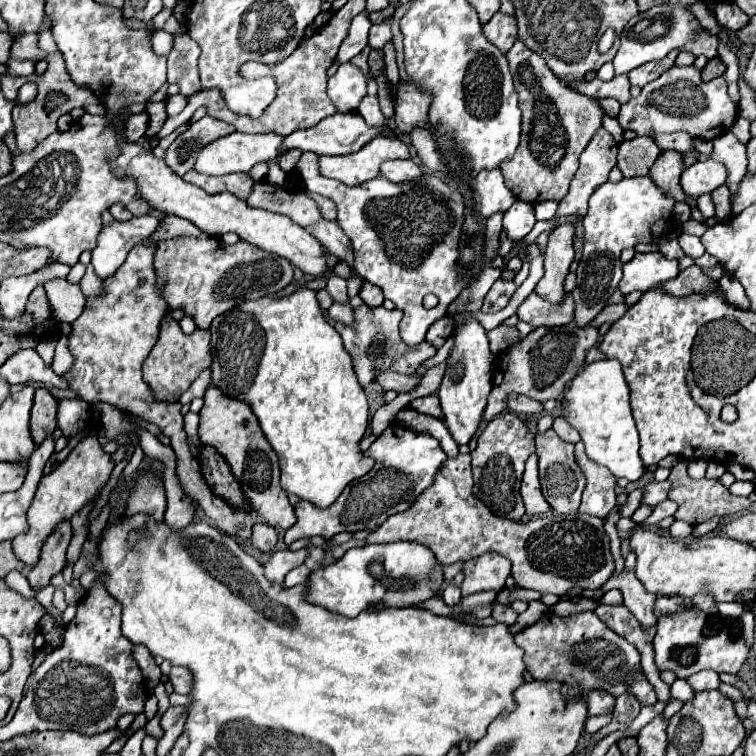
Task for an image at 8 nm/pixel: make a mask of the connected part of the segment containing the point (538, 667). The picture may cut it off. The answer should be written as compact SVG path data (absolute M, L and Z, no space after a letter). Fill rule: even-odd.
M552 612L544 614L536 624L524 628L514 636L514 642L524 650L524 662L526 670L536 678L536 680L556 680L556 682L566 682L570 686L578 686L582 692L590 690L602 690L618 698L620 694L636 694L640 698L640 690L650 692L652 684L648 682L646 674L640 668L640 652L636 650L634 644L630 644L626 638L618 636L612 632L594 612L582 612L582 614L572 614L566 618L560 618Z

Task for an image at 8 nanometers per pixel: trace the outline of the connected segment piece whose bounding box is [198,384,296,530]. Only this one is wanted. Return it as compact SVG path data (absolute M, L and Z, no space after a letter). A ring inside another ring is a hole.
M210 384L204 392L204 406L200 410L200 428L198 436L204 444L214 446L230 464L230 470L234 478L240 482L244 496L248 498L252 510L258 514L258 518L270 526L288 530L294 526L296 516L294 508L288 502L286 492L280 486L280 468L278 468L278 456L268 444L264 432L260 430L258 418L254 416L250 404L226 396L220 388Z

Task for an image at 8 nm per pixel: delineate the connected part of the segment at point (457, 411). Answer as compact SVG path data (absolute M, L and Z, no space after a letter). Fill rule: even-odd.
M468 320L464 326L456 328L456 346L450 352L448 368L440 386L440 404L444 412L446 426L452 434L452 438L458 442L458 445L468 444L470 438L476 434L480 422L482 422L482 412L488 402L488 394L492 390L492 352L488 346L486 330L476 322Z

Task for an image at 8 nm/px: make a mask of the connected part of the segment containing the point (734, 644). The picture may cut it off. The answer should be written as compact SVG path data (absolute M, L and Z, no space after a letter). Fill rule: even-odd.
M688 608L658 618L654 650L656 650L656 666L660 670L672 670L678 678L688 678L700 670L714 670L718 674L720 672L738 674L748 656L748 646L744 638L738 636L732 640L728 628L722 628L718 634L704 634L706 618L708 616L698 608Z

